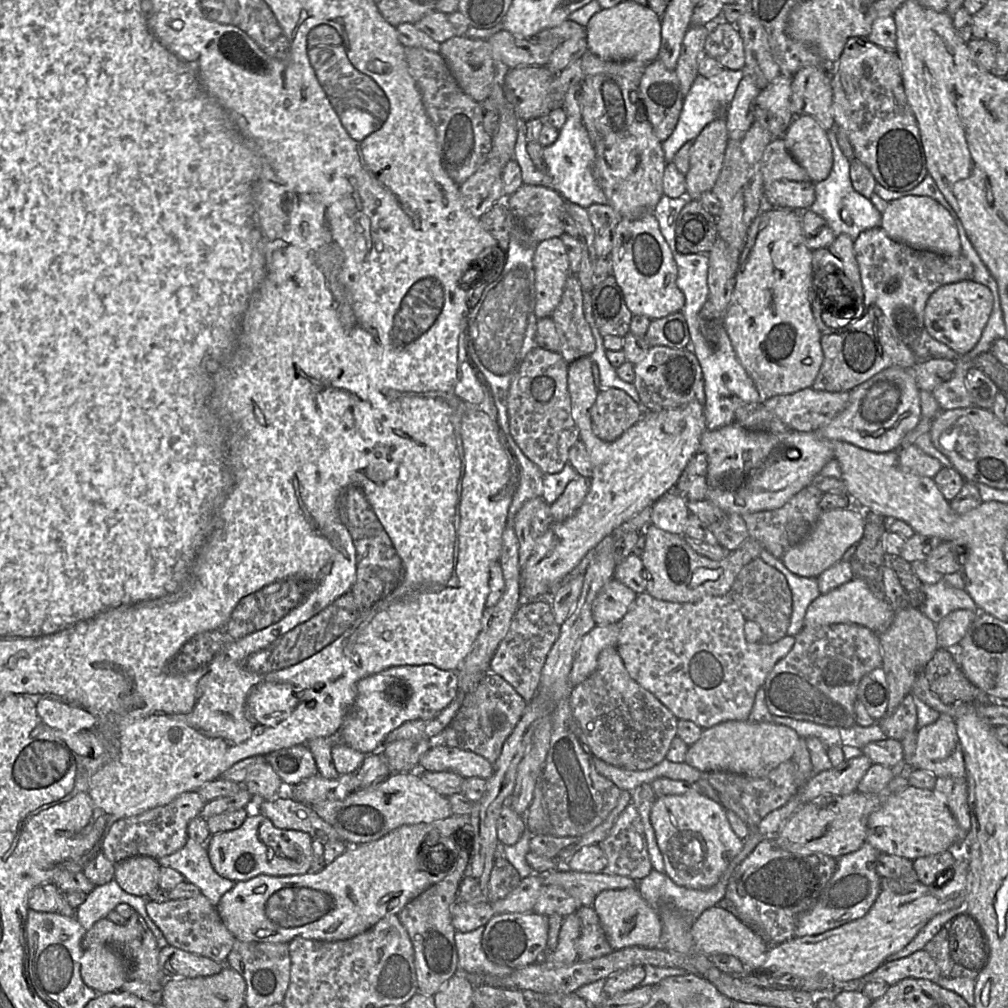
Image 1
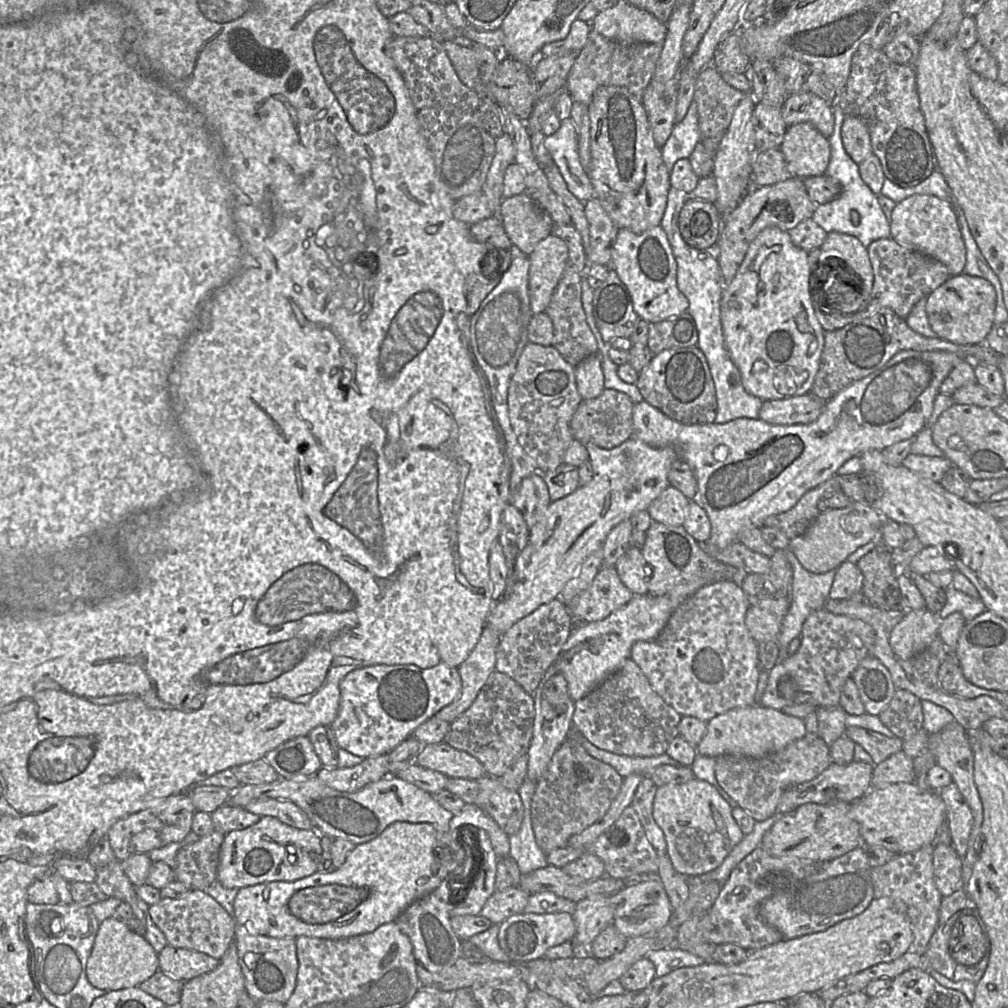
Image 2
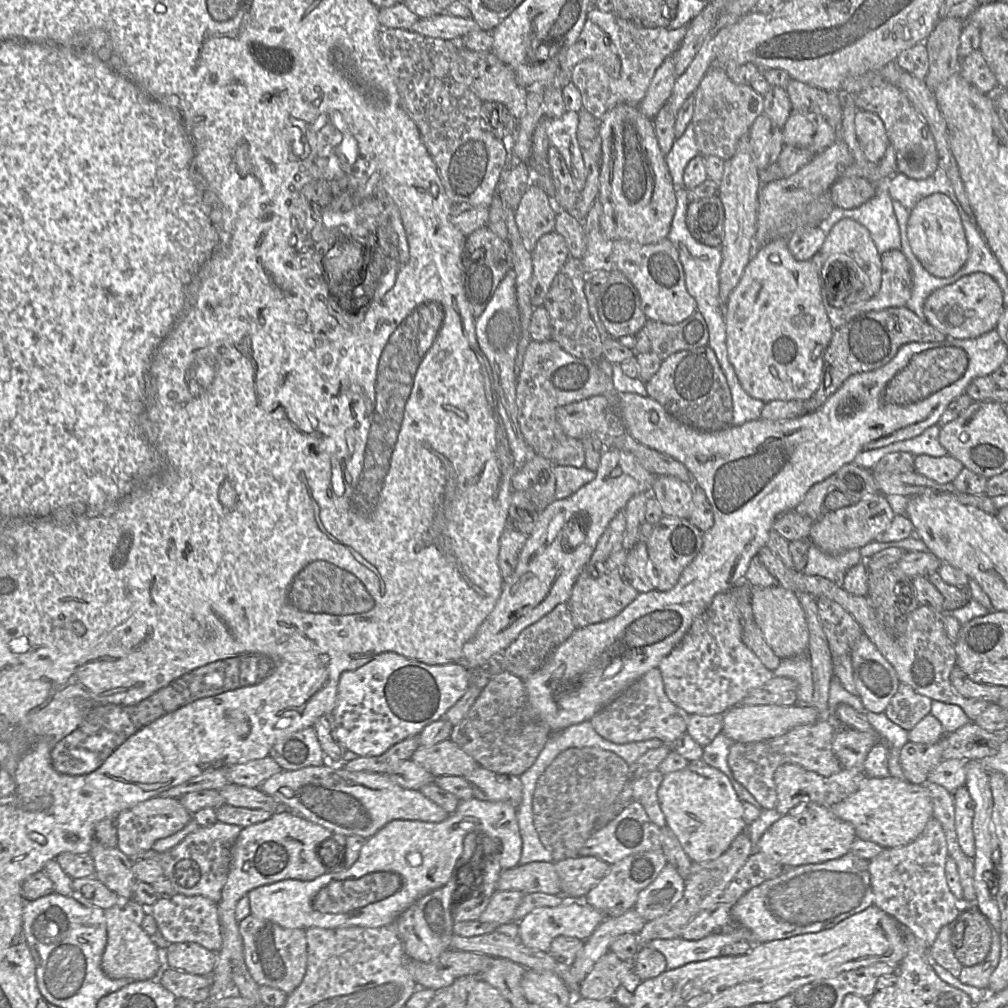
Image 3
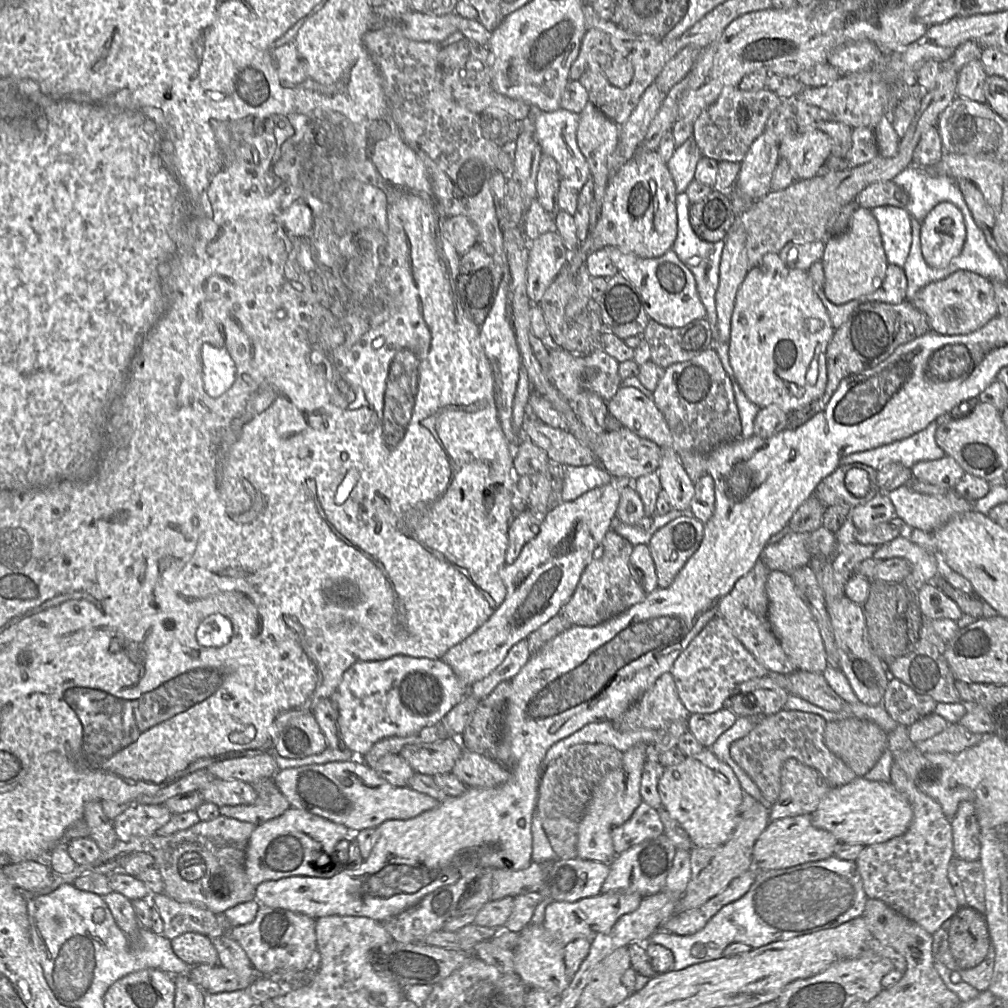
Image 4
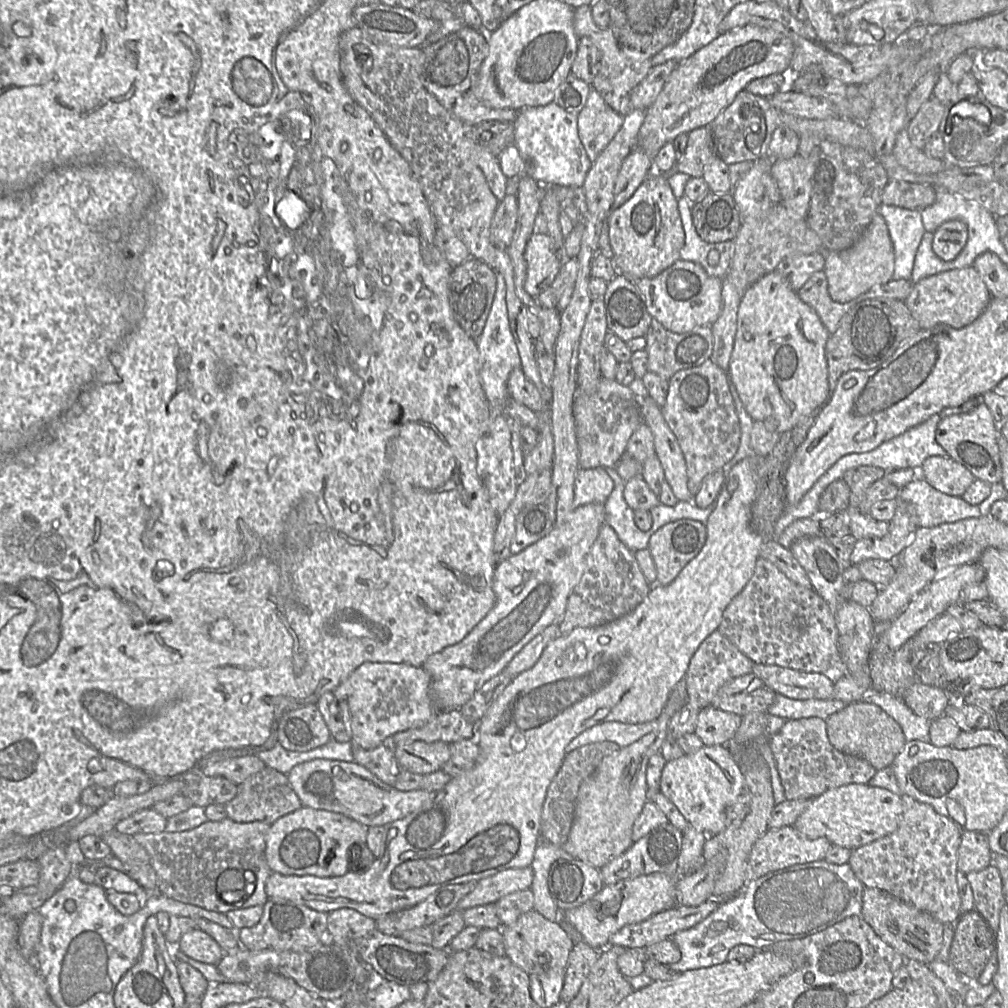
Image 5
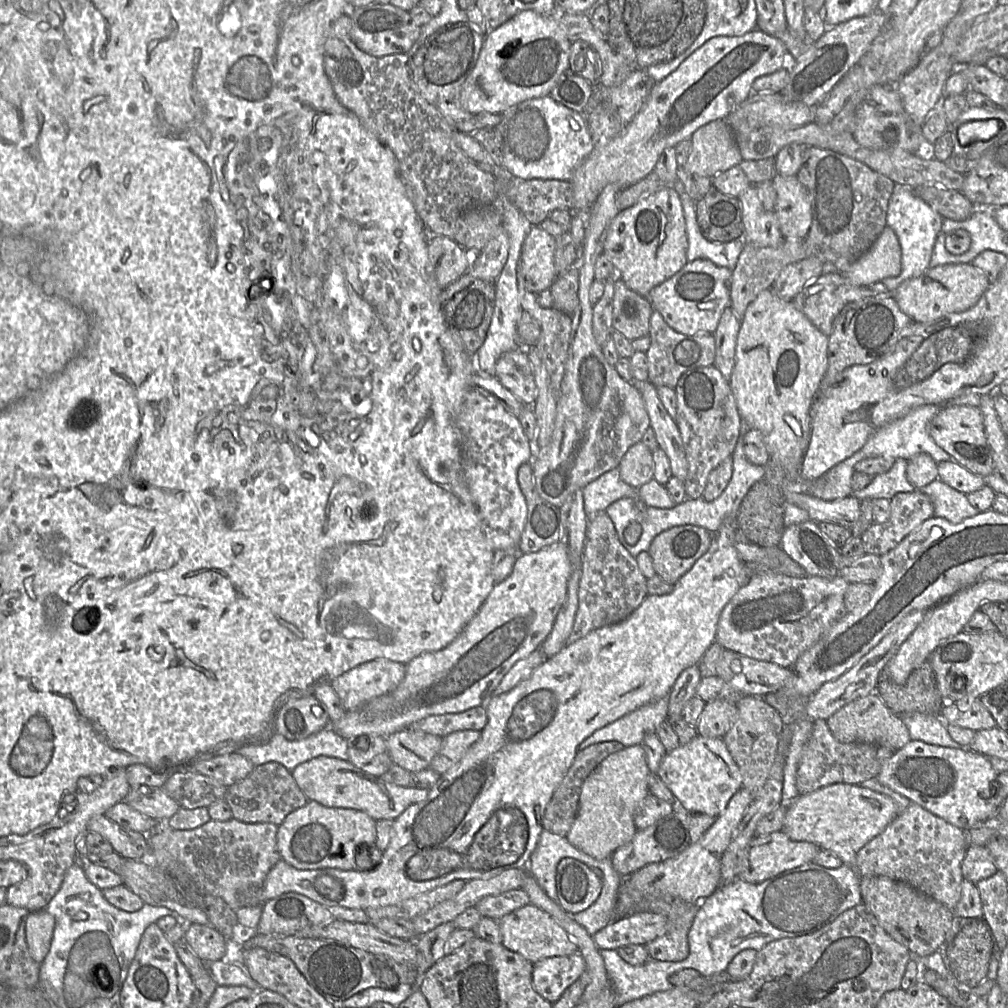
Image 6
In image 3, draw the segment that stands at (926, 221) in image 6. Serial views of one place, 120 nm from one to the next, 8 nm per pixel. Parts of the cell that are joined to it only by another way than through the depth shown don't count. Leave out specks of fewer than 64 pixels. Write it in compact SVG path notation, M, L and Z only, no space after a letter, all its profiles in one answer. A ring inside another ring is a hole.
M875 183L875 195L863 205L854 209L834 208L818 227L828 234L841 219L852 219L869 231L870 237L881 255L890 250L900 250L900 229L893 211L893 200L885 183Z

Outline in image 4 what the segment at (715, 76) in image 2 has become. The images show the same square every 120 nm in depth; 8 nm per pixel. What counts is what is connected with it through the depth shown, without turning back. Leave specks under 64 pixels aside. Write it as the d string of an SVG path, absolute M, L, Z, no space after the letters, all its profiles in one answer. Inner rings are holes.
M738 86L725 87L717 100L693 122L693 138L701 155L717 162L741 163L754 140L766 131L770 114L782 102L782 98L766 88L746 91Z

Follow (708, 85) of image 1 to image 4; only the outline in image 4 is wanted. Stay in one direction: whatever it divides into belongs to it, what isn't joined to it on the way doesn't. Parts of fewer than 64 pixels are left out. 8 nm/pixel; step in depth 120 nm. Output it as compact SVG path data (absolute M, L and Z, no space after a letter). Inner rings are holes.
M693 136L675 148L666 165L674 181L677 194L686 192L689 184L694 180L695 168L701 156Z

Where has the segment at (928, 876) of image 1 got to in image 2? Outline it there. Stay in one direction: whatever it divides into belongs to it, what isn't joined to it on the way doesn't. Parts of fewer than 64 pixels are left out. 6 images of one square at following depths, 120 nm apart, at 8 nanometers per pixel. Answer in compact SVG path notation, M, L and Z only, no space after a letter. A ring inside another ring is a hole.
M935 843L933 851L934 882L943 897L962 886L962 858L952 845Z

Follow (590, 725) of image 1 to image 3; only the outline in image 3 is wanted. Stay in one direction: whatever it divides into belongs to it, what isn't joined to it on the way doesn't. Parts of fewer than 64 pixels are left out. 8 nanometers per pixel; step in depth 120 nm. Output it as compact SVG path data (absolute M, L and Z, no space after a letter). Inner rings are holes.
M654 668L604 706L589 722L601 737L615 744L659 739L672 745L686 734L689 716L668 699L661 673Z

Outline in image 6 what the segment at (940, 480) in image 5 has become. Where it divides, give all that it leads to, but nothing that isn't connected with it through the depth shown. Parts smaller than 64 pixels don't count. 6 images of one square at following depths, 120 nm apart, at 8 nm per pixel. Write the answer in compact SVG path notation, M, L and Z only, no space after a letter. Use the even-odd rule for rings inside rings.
M953 460L937 463L937 469L938 479L965 495L979 490L986 484L983 477L970 472Z

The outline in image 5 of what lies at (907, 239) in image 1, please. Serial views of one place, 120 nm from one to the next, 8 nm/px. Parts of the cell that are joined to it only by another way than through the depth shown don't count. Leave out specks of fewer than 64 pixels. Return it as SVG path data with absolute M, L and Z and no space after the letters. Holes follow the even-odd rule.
M950 220L933 233L932 249L943 261L952 261L965 247L967 239L967 225L960 220Z

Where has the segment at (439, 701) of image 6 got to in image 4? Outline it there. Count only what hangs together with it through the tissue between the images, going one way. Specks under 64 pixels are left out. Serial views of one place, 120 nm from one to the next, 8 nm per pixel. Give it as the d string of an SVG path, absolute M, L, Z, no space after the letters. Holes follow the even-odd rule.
M612 477L608 484L594 488L573 501L561 501L548 511L539 533L524 545L515 562L503 566L500 571L506 587L503 603L482 626L450 648L441 658L467 688L498 667L515 644L527 640L533 631L562 612L596 548L611 529L623 488L634 481ZM579 522L587 526L588 539L582 547L572 548L571 535ZM560 541L570 545L562 556L559 556Z

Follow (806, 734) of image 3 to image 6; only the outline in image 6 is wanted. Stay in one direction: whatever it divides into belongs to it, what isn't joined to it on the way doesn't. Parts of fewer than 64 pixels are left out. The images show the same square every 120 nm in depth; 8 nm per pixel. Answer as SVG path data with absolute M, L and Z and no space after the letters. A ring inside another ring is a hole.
M827 720L813 722L810 738L804 745L797 769L796 786L800 795L837 784L858 785L876 777L883 764L896 751L875 744L862 742L842 743L831 733Z

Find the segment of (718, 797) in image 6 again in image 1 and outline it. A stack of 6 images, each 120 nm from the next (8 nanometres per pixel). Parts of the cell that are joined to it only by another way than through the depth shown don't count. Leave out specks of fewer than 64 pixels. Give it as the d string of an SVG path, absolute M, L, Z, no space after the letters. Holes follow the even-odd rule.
M699 792L656 797L650 821L663 856L665 874L675 884L689 889L715 885L744 845L744 840L731 828L726 809Z

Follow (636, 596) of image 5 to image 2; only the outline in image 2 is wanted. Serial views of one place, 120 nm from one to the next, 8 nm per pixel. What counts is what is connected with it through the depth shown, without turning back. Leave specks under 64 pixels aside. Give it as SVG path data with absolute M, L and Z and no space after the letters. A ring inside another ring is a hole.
M603 566L591 585L568 606L574 623L603 620L635 596L621 581L615 566Z

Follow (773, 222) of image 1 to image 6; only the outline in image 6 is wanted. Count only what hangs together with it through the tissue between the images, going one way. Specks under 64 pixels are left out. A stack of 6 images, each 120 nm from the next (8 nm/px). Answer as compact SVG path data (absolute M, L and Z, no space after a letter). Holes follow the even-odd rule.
M771 289L762 291L757 296L757 298L749 304L740 322L740 329L736 343L735 365L729 380L729 385L733 393L738 412L743 421L746 423L749 429L756 429L761 432L764 438L764 443L770 455L770 461L779 463L792 479L801 479L800 471L802 467L802 461L808 447L811 431L811 407L815 401L815 396L820 386L821 380L828 367L827 349L828 336L820 332L808 320L808 318L794 306L792 301L783 301L779 299Z

